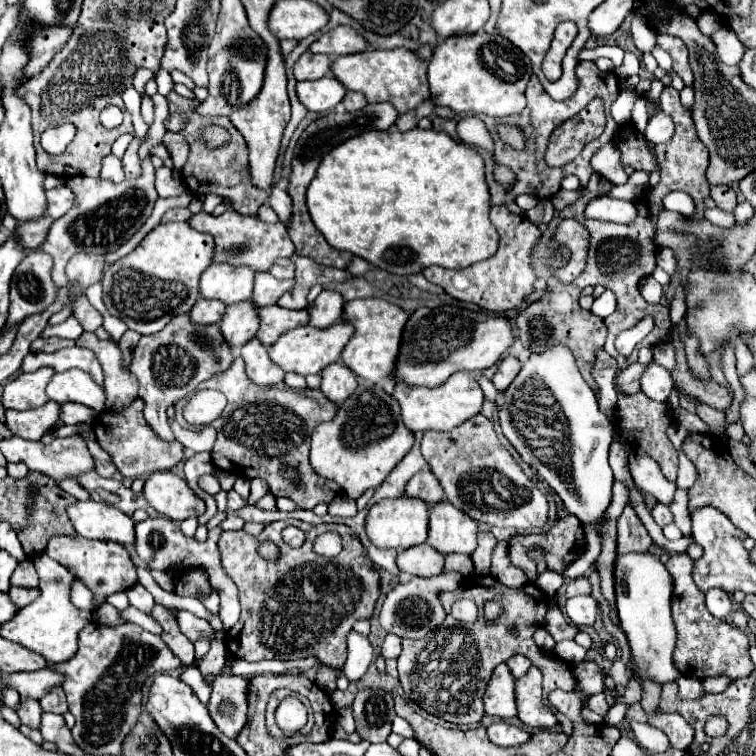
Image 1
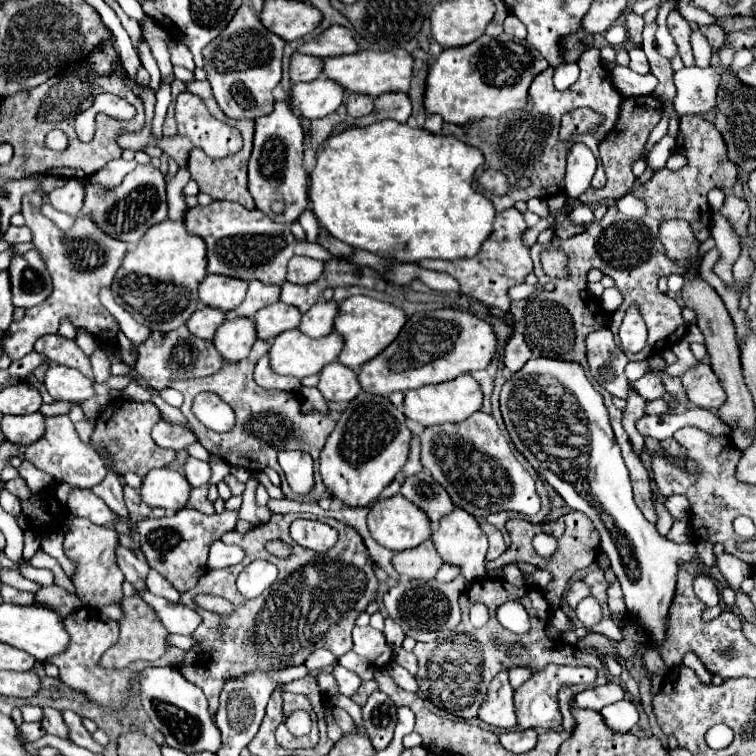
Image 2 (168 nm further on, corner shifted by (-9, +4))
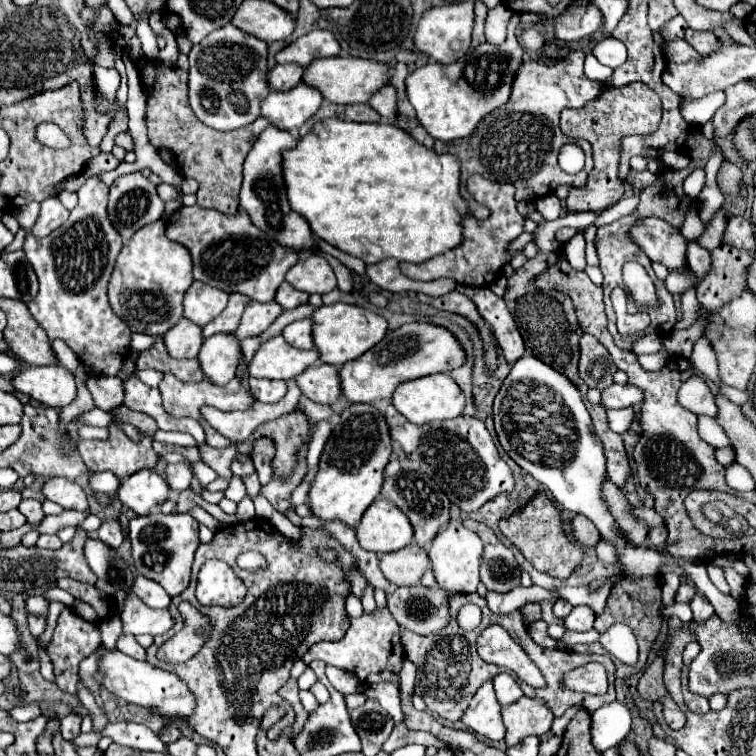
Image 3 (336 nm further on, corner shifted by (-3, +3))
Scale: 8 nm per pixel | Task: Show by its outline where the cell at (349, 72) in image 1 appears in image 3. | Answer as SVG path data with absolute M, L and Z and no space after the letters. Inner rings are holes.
M327 57L315 59L303 73L303 83L321 91L323 99L337 105L353 105L353 103L367 103L369 97L381 89L391 75L391 69L385 63L357 59L357 57Z

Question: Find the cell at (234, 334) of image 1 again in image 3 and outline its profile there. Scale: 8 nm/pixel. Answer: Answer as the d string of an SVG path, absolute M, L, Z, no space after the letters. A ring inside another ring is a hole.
M213 335L207 337L201 345L201 351L197 355L203 375L215 383L225 385L235 377L235 369L239 363L239 341L235 335Z

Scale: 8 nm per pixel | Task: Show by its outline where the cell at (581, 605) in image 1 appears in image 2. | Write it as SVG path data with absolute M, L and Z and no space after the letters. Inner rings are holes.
M587 596L585 600L581 600L581 602L577 604L575 612L577 612L579 622L581 622L585 628L591 628L591 626L599 624L601 618L603 618L603 616L601 616L601 604L599 604L593 596Z

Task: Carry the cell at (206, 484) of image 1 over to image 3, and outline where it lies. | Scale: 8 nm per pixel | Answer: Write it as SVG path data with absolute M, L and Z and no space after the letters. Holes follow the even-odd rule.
M183 463L167 465L167 469L165 469L165 481L169 483L169 487L173 491L189 489L189 485L191 485L191 469L187 465L183 465Z

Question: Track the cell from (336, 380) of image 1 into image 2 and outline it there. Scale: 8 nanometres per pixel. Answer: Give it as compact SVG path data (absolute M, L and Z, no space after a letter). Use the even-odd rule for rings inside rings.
M331 362L321 370L317 388L321 390L325 400L337 400L337 402L349 402L361 390L357 374L339 362Z

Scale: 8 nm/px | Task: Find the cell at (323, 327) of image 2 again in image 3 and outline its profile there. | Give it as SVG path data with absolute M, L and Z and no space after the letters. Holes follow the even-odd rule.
M301 319L283 329L283 337L289 345L297 349L311 349L313 347L313 337L311 337L311 319Z

